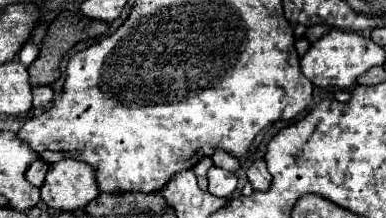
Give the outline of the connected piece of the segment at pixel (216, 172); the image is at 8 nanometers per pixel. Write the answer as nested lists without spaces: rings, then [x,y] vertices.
[[[213,167],[207,175],[209,179],[209,191],[211,195],[217,197],[229,197],[231,191],[235,191],[235,175],[221,169],[221,167]]]

